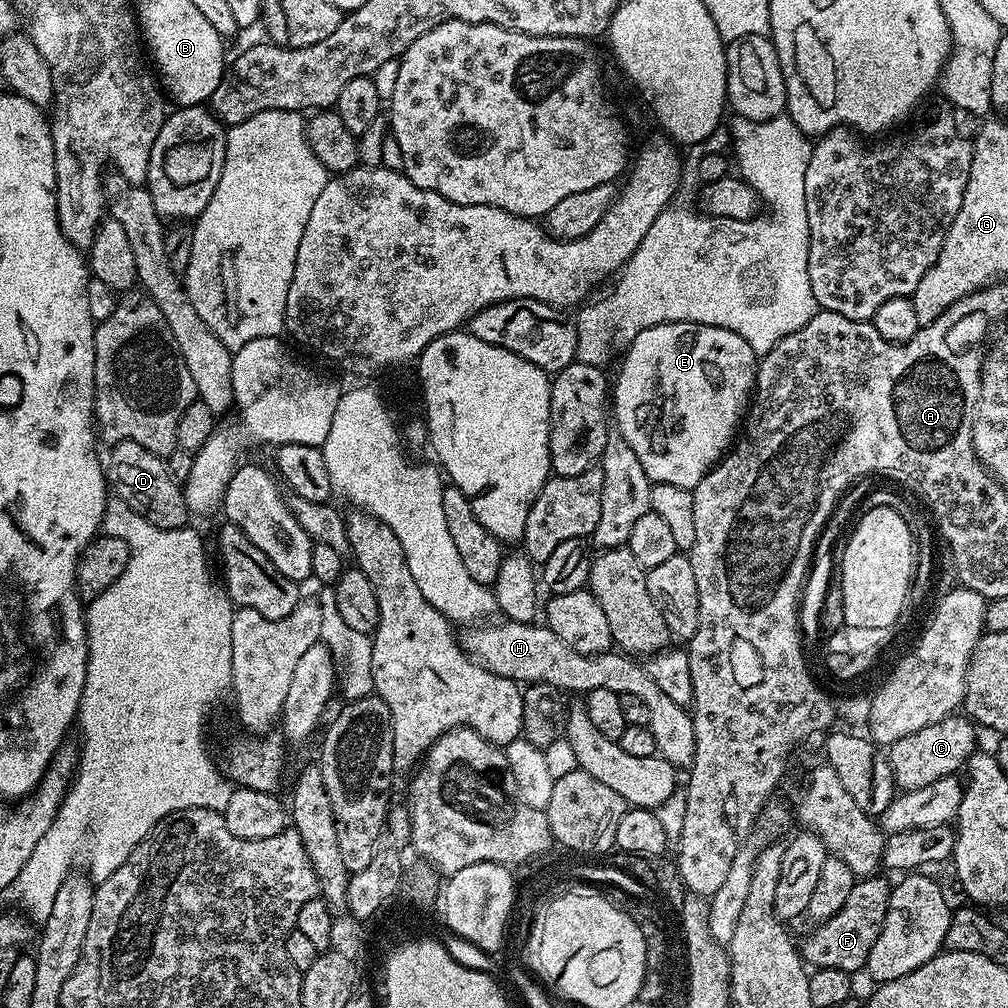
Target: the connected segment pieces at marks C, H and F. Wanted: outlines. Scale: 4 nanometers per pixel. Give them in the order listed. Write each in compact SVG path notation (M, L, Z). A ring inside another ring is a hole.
M953 714L942 722L934 722L934 726L922 726L922 730L906 734L906 738L898 738L886 752L897 789L901 793L922 790L922 786L930 786L930 782L938 782L938 778L957 775L977 751L976 732L977 725L967 715Z
M507 618L501 624L480 622L468 626L462 632L462 647L471 659L489 668L494 674L505 676L517 682L529 684L549 684L565 693L586 694L590 690L614 690L620 694L635 694L646 702L650 710L648 729L654 734L656 751L666 762L678 770L684 770L692 763L694 750L694 726L688 708L678 706L660 689L658 682L650 678L647 667L639 659L619 650L609 650L602 654L587 656L570 650L558 634L554 634L543 623L519 624Z
M877 874L857 879L854 890L850 890L850 898L846 898L846 906L838 910L836 916L817 923L816 928L802 944L802 956L813 969L833 968L849 974L863 969L870 958L870 949L878 942L878 934L882 934L882 922L886 922L886 910L890 906L890 894L893 885Z

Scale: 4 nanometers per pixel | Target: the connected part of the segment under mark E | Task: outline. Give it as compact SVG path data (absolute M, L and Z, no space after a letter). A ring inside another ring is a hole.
M686 322L659 324L653 328L642 330L642 334L635 336L632 343L627 345L625 352L628 353L625 354L624 361L620 364L620 373L617 374L616 380L614 376L614 387L610 392L610 404L614 409L615 427L618 429L620 436L626 438L626 442L630 442L634 454L638 454L638 462L642 462L642 470L646 470L648 479L653 484L696 488L698 482L702 482L702 478L706 473L724 459L734 443L734 437L737 435L742 421L745 419L756 386L756 370L758 367L756 352L750 350L750 346L746 346L746 341L743 338L738 338L738 334L734 334L730 330L722 330L718 326L687 324Z

